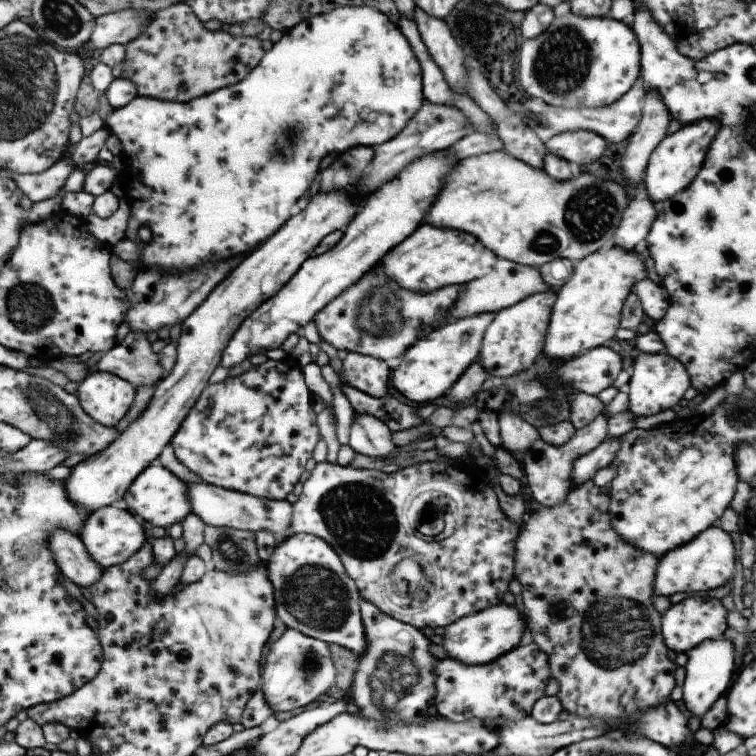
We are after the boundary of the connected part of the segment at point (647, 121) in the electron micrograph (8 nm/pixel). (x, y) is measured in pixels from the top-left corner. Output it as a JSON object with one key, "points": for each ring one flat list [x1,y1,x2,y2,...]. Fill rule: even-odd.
{"points":[[646,90,640,122,626,142,627,148,622,156,623,174,630,185,642,180,650,154,668,135,670,121,670,113,658,90]]}

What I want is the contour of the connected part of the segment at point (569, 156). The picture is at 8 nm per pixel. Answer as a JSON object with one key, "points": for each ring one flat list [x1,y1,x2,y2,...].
{"points":[[574,130,553,135,546,148,558,158,568,161,571,165,586,166,598,160,610,144,598,134,586,130]]}

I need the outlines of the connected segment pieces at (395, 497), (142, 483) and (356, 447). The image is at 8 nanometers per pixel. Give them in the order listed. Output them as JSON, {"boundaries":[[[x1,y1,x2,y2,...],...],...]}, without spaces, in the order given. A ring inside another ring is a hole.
{"boundaries":[[[326,460,316,463,310,473,310,477,303,484,299,499,292,505,294,512,292,524,284,534,286,537,291,537,298,533,308,533,322,538,339,554,346,574,356,584,364,601,372,602,384,614,412,625,418,630,428,628,428,626,433,629,434,626,444,628,464,616,503,603,502,598,509,591,510,581,515,578,514,554,516,554,516,548,514,548,514,544,523,522,520,524,513,522,500,509,494,487,483,468,468,464,468,462,466,464,459,462,445,464,440,461,426,461,396,472,384,473,377,471,376,468,356,469],[402,533,410,536,406,554,414,560,418,560,416,556,424,548,424,546,420,546,420,540,416,540,416,536,429,536,438,541,434,542,434,552,430,552,430,558,434,558,434,566,438,564,438,570,442,568,442,572,436,572,436,580,438,580,438,588,440,588,438,604,432,604,430,608,424,608,422,612,412,614,412,618,404,618,402,606,392,604,392,598,390,598,392,596,390,574,396,568,396,564,404,558,404,546,400,540]],[[159,462,152,463,134,479,121,504,134,515,138,514,146,522,150,522,153,527,162,526,166,530,177,522,181,523,192,512,192,504,188,500,188,483,180,480]],[[354,411,348,444,354,452,374,457,379,463,396,455,397,446,392,442,392,431,372,414]]]}

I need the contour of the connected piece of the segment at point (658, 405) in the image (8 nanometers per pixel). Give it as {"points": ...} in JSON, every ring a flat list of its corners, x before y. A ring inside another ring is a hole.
{"points":[[640,352,633,362,632,376,627,386,629,408,634,416,654,416,683,403,684,392,690,387,690,377,682,362,663,352,648,354]]}

